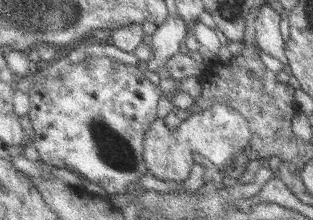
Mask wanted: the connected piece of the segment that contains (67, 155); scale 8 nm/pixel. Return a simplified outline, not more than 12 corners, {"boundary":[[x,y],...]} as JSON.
{"boundary":[[138,66],[35,69],[32,142],[110,197],[147,174],[161,88]]}

